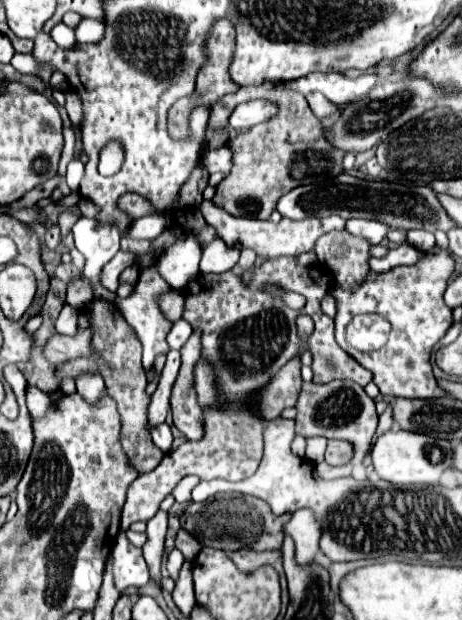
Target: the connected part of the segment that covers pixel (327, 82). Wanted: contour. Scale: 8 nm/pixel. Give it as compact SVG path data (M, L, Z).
M315 72L309 74L301 80L297 80L297 90L301 94L309 94L309 92L323 92L327 96L327 100L331 100L337 106L345 106L349 102L359 100L361 96L365 96L373 84L375 84L375 74L361 74L357 78L347 78L341 72Z

